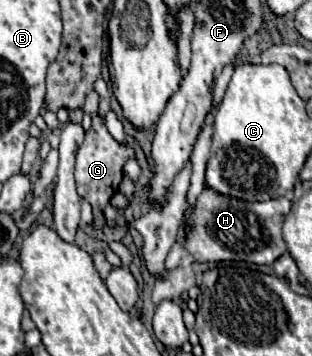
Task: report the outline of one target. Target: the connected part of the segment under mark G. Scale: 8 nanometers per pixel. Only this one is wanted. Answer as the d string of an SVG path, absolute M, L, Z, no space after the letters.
M94 115L92 127L86 131L84 145L78 149L78 157L76 157L76 187L78 187L78 195L92 205L94 227L98 227L98 229L104 227L104 209L122 183L124 165L128 159L136 159L134 147L130 147L128 143L116 141L108 133L108 129L104 125L104 117Z

